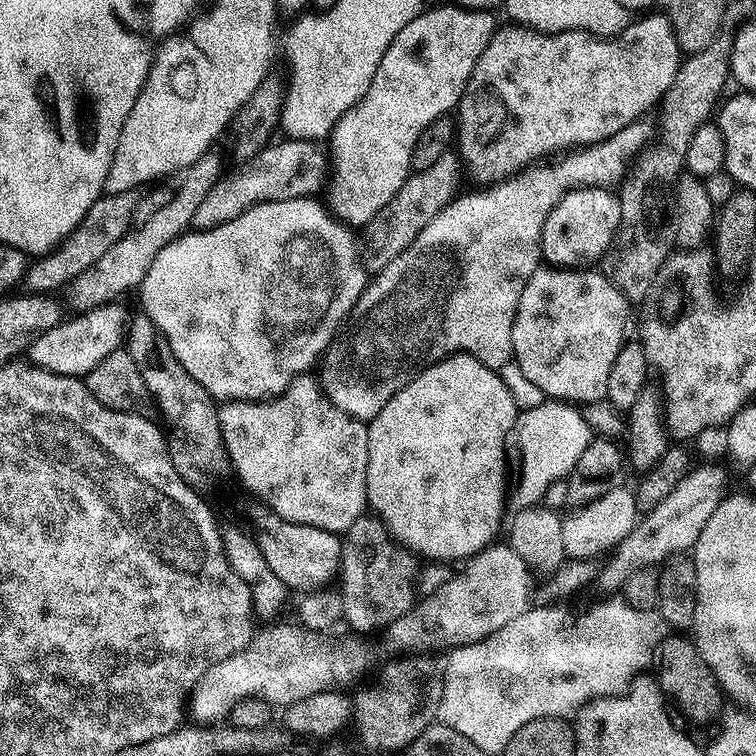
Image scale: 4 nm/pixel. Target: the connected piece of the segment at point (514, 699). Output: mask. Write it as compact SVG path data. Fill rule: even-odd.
M623 598L604 600L589 612L575 617L572 640L552 640L552 632L544 632L544 624L528 624L528 636L496 636L451 649L448 665L443 665L444 694L441 698L439 719L446 726L458 730L462 738L470 738L485 754L503 753L514 734L535 720L572 718L591 700L602 696L619 696L628 691L637 676L653 667L660 651L660 643L670 629L664 619L653 612L634 610Z

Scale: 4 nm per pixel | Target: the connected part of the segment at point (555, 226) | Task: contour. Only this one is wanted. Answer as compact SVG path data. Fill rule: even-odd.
M577 188L561 198L542 226L541 257L560 270L584 270L603 261L620 225L620 202L612 194L605 188Z

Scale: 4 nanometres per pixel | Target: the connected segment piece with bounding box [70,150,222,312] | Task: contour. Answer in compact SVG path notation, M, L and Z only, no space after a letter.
M209 150L204 155L198 157L192 165L183 173L184 181L177 187L162 210L156 211L151 215L148 222L144 222L135 230L130 230L90 270L86 270L78 279L73 280L70 285L72 292L72 304L80 312L88 312L91 308L98 307L99 304L110 304L121 299L123 292L139 289L140 283L146 278L146 270L150 270L150 262L158 258L158 253L170 242L174 242L178 237L193 227L196 219L196 211L206 198L208 191L215 186L217 180L221 179L220 160L215 156L215 151Z

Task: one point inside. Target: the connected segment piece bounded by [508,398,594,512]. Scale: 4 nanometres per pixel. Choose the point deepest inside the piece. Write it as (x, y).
(550, 438)

